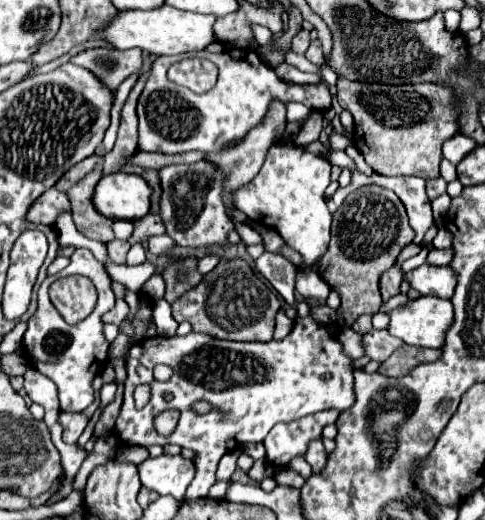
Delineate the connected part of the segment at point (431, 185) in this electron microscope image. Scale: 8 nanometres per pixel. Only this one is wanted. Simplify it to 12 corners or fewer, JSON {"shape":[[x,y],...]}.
{"shape":[[441,176],[427,180],[430,201],[446,193],[447,182]]}

